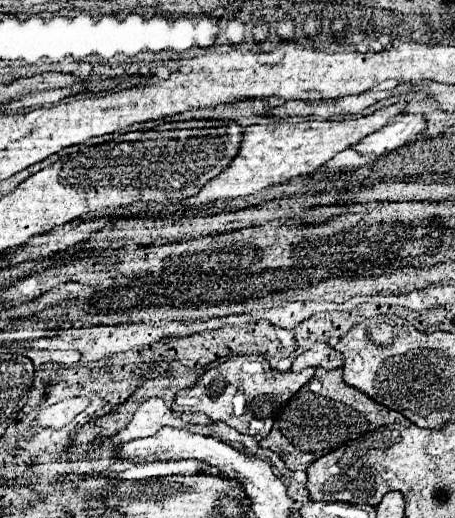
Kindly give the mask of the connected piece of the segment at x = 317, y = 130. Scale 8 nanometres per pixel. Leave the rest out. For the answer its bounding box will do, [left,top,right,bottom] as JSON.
[183,103,405,207]

